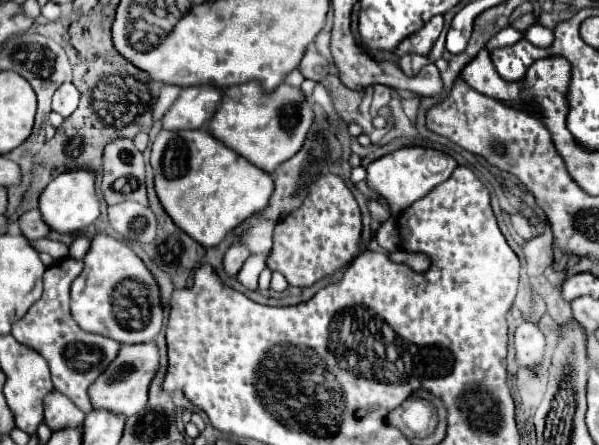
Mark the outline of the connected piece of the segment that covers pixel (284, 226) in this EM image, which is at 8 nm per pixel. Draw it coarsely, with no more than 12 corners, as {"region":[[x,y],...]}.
{"region":[[323,172],[267,266],[307,288],[363,252],[361,210]]}

